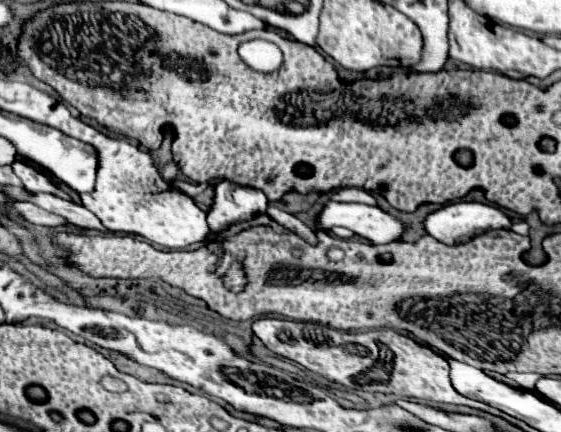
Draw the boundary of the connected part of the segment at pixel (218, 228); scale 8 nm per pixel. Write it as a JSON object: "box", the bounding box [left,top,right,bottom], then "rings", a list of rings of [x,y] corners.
{"box":[208,180,268,232],"rings":[[[222,180],[214,186],[214,202],[208,210],[208,224],[212,232],[222,232],[236,222],[244,222],[266,212],[266,208],[268,198],[262,190]]]}

